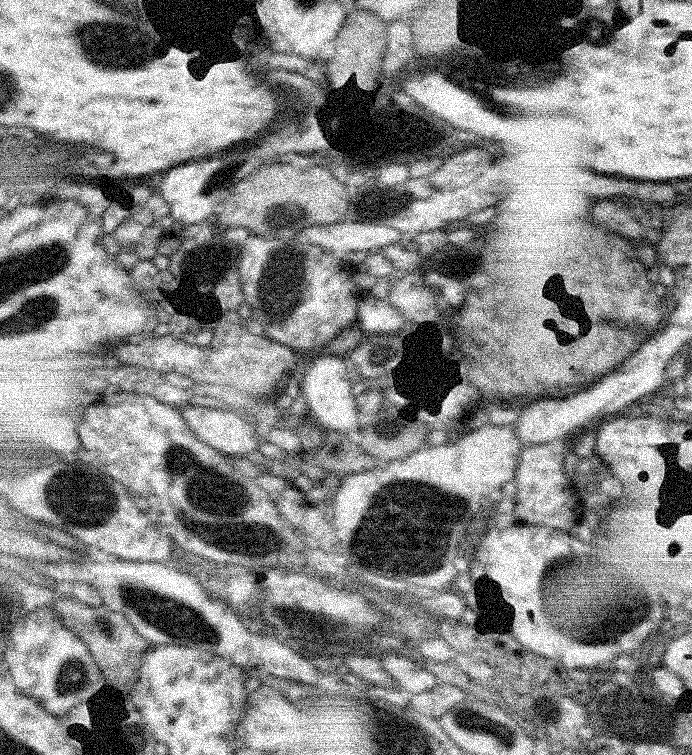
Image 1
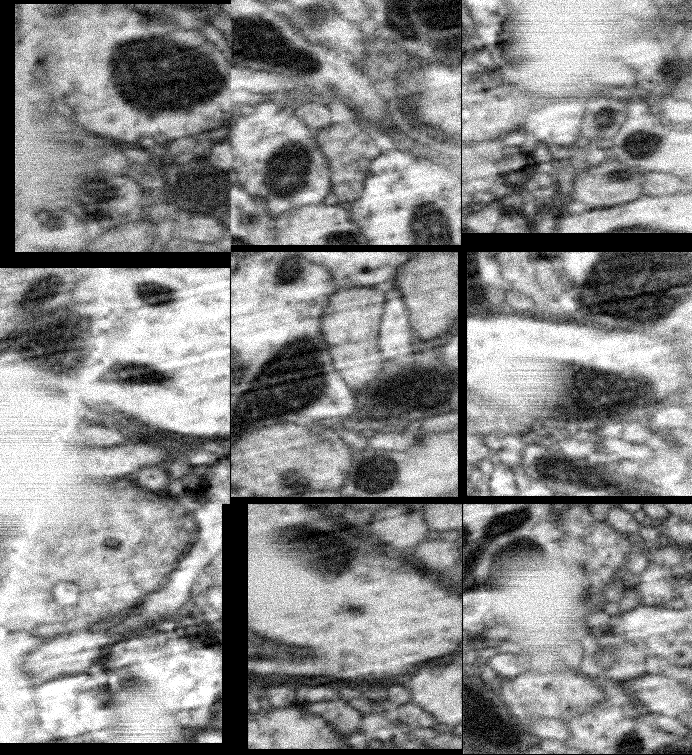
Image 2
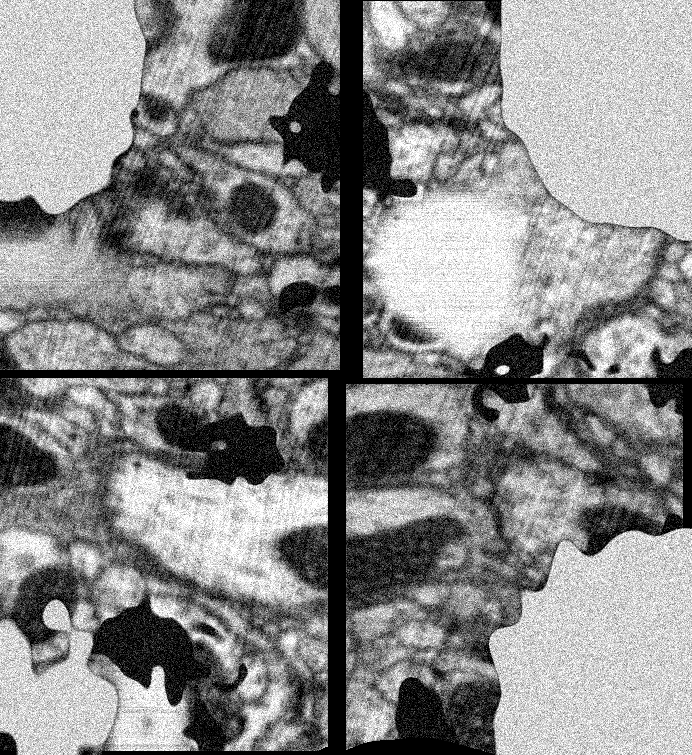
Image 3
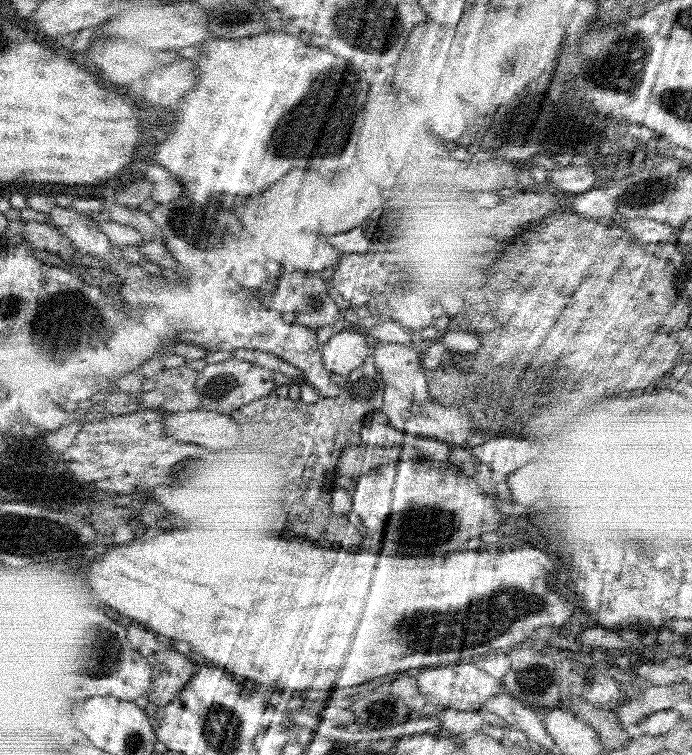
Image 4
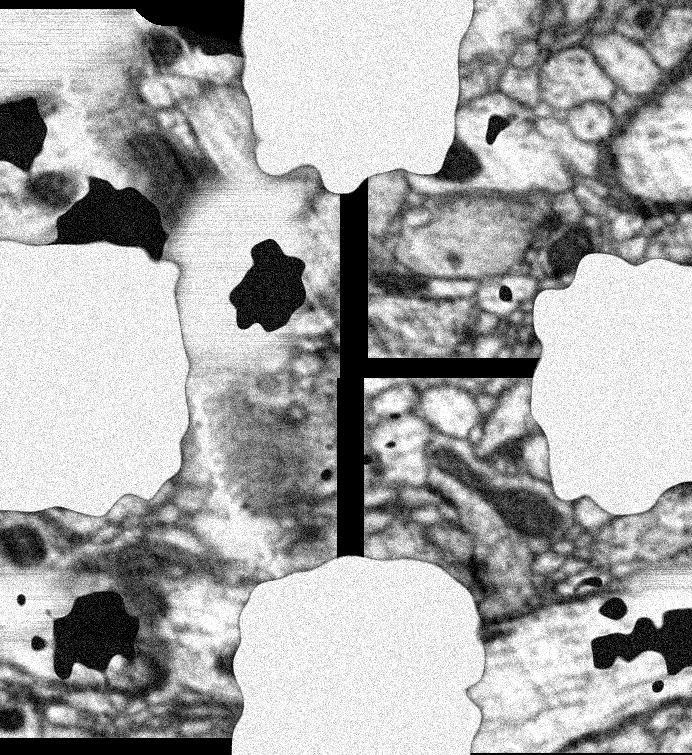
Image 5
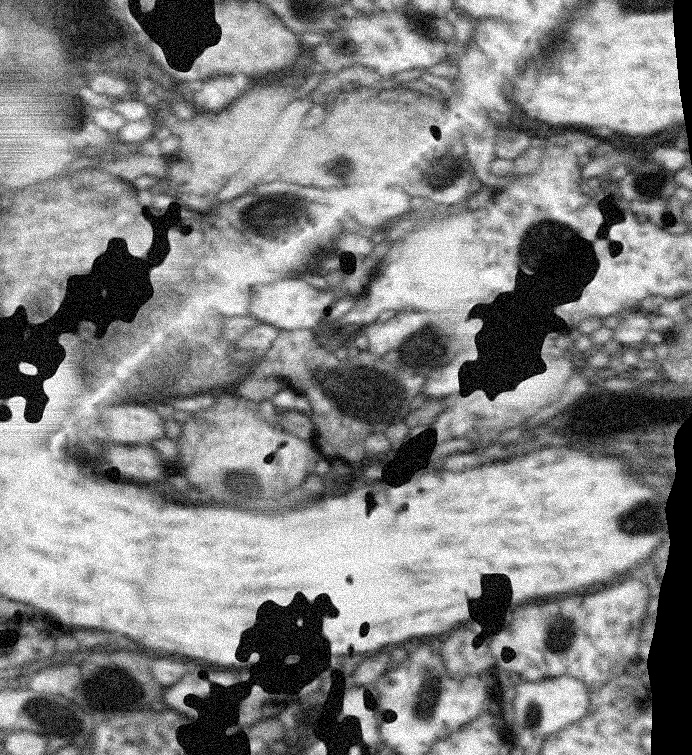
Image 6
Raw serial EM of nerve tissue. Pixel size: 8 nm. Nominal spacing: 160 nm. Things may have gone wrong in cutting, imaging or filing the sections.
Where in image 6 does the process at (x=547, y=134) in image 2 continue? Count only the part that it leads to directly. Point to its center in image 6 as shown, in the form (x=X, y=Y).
(x=291, y=305)

